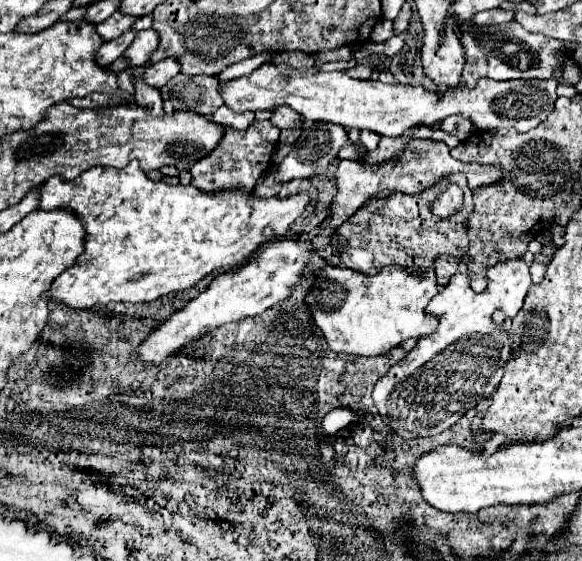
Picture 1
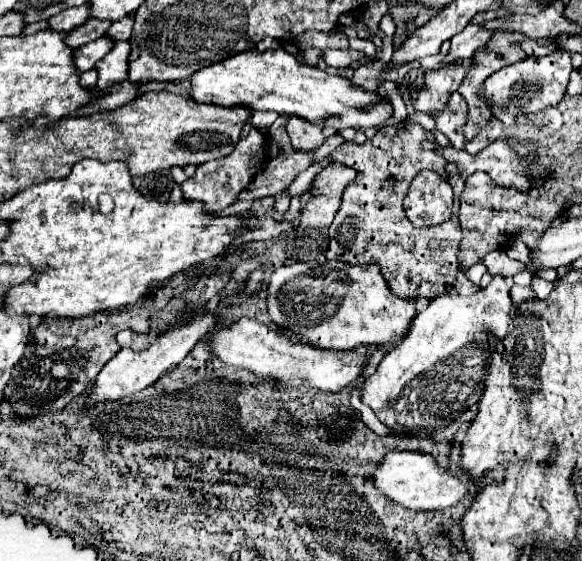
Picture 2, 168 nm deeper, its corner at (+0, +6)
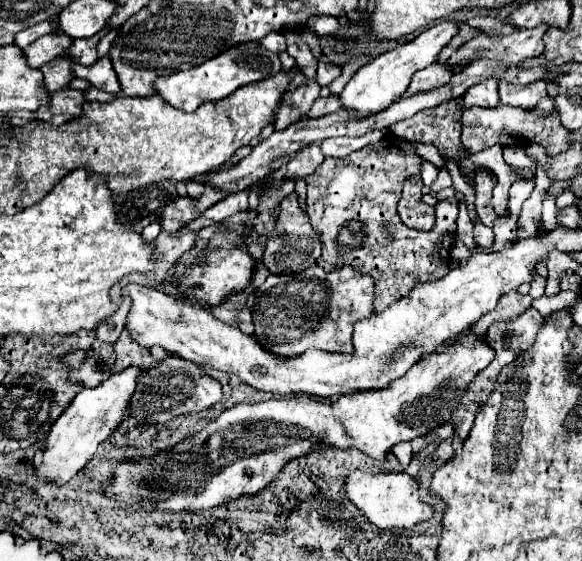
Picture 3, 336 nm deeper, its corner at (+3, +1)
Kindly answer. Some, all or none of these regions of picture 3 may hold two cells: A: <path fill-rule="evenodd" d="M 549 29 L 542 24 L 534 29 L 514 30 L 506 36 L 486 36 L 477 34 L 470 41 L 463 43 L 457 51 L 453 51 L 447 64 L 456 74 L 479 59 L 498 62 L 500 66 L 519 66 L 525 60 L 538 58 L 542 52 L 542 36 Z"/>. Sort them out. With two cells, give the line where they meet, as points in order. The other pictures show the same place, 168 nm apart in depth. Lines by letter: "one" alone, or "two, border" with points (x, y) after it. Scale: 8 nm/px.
A: one

